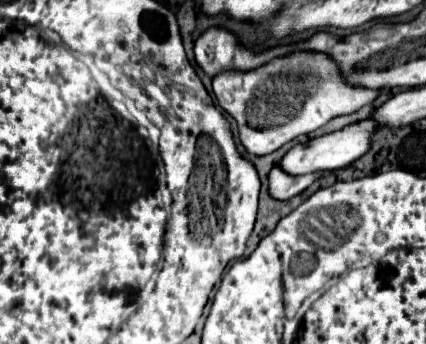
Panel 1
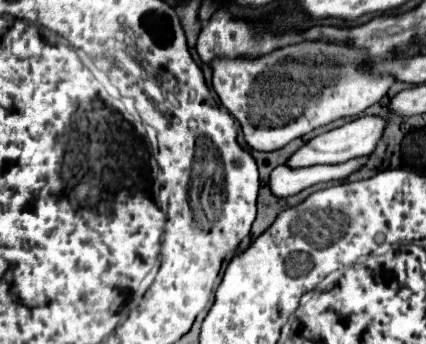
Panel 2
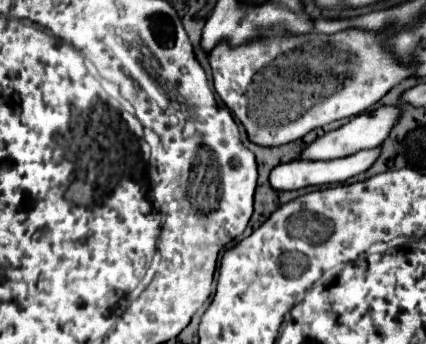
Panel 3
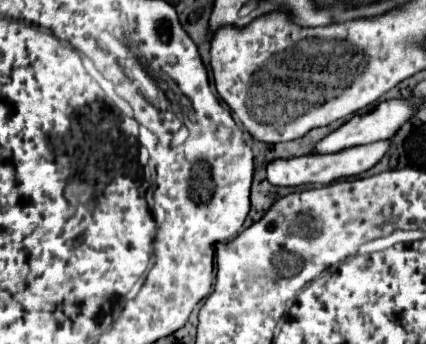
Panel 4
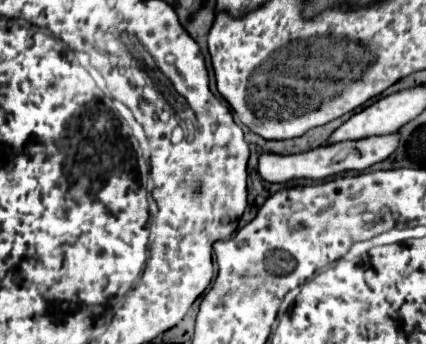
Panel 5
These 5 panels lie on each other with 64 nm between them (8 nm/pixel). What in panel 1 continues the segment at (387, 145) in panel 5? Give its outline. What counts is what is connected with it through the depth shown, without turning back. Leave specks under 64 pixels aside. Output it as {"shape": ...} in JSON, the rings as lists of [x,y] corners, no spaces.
{"shape":[[[276,166],[268,174],[268,194],[274,200],[288,200],[288,198],[300,194],[302,190],[306,190],[316,178],[326,176],[326,174],[330,174],[330,172],[316,172],[316,174],[308,174],[308,176],[290,176]]]}

